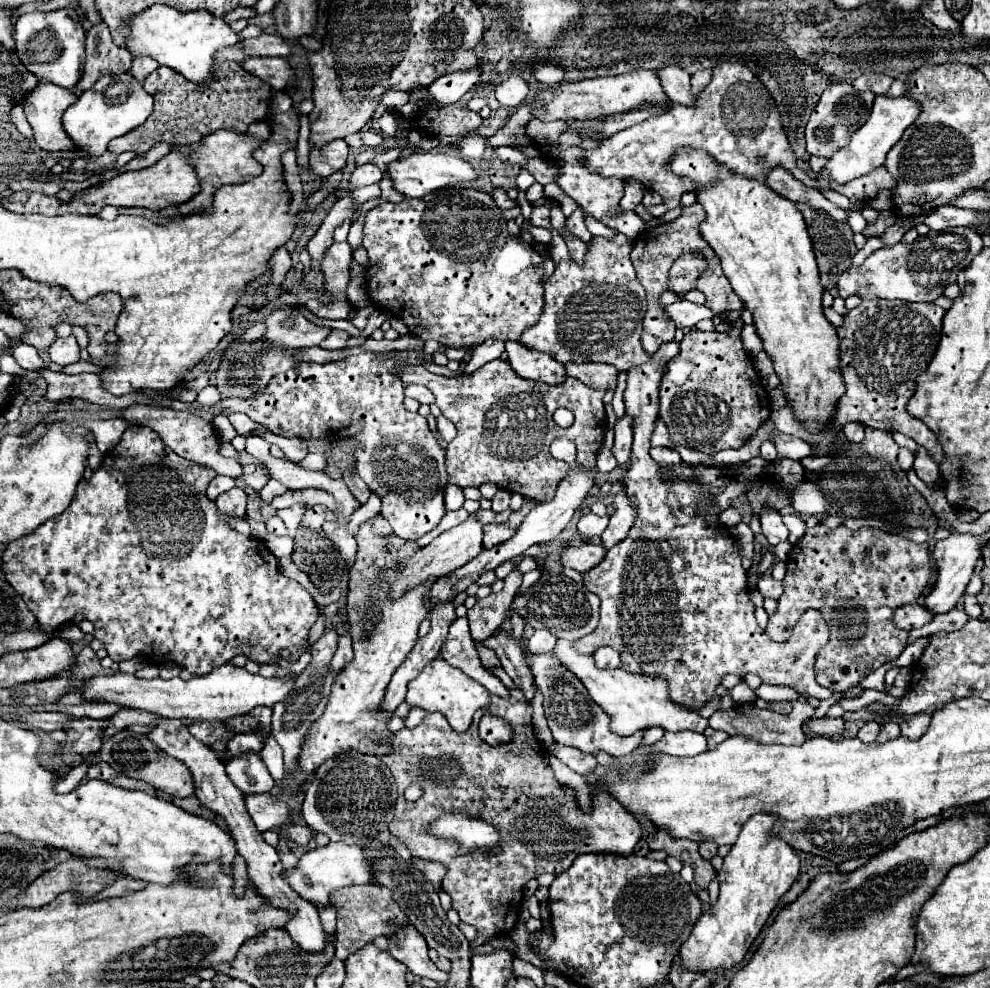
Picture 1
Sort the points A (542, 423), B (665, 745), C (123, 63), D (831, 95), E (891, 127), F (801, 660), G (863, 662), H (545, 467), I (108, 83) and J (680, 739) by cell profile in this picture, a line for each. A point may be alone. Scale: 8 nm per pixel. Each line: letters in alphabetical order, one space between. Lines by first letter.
A H
B J
C
D
E
F
G
I

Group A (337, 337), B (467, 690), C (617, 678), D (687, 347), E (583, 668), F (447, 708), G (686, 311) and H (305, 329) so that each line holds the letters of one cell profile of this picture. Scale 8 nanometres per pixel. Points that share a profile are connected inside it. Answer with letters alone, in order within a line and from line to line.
A
B F
C E
D
G
H

